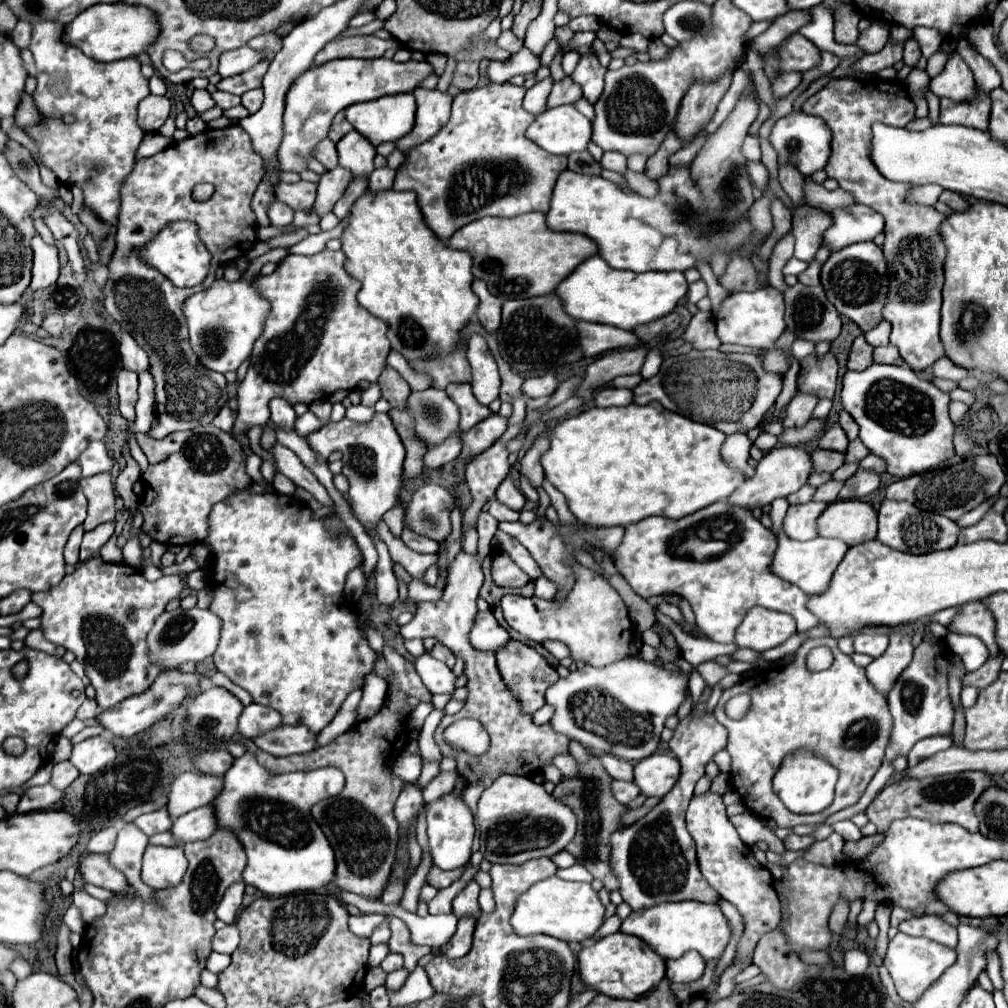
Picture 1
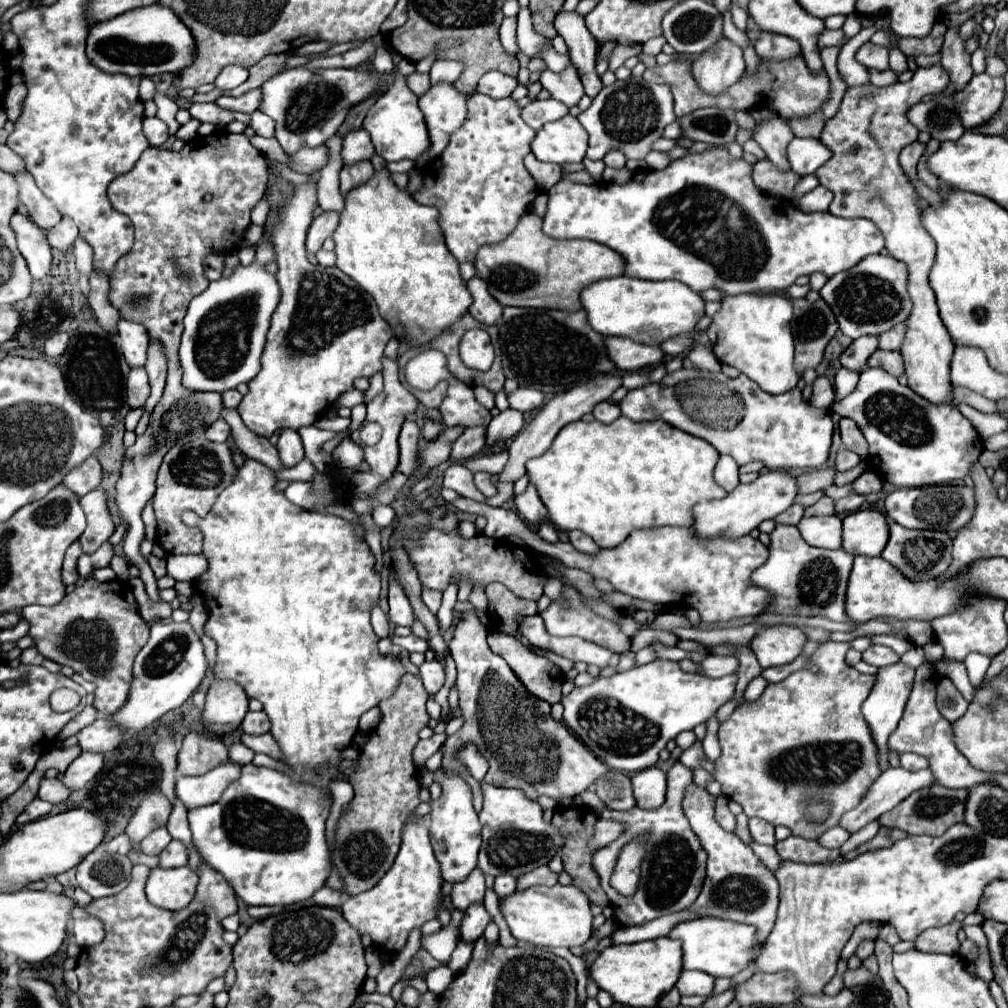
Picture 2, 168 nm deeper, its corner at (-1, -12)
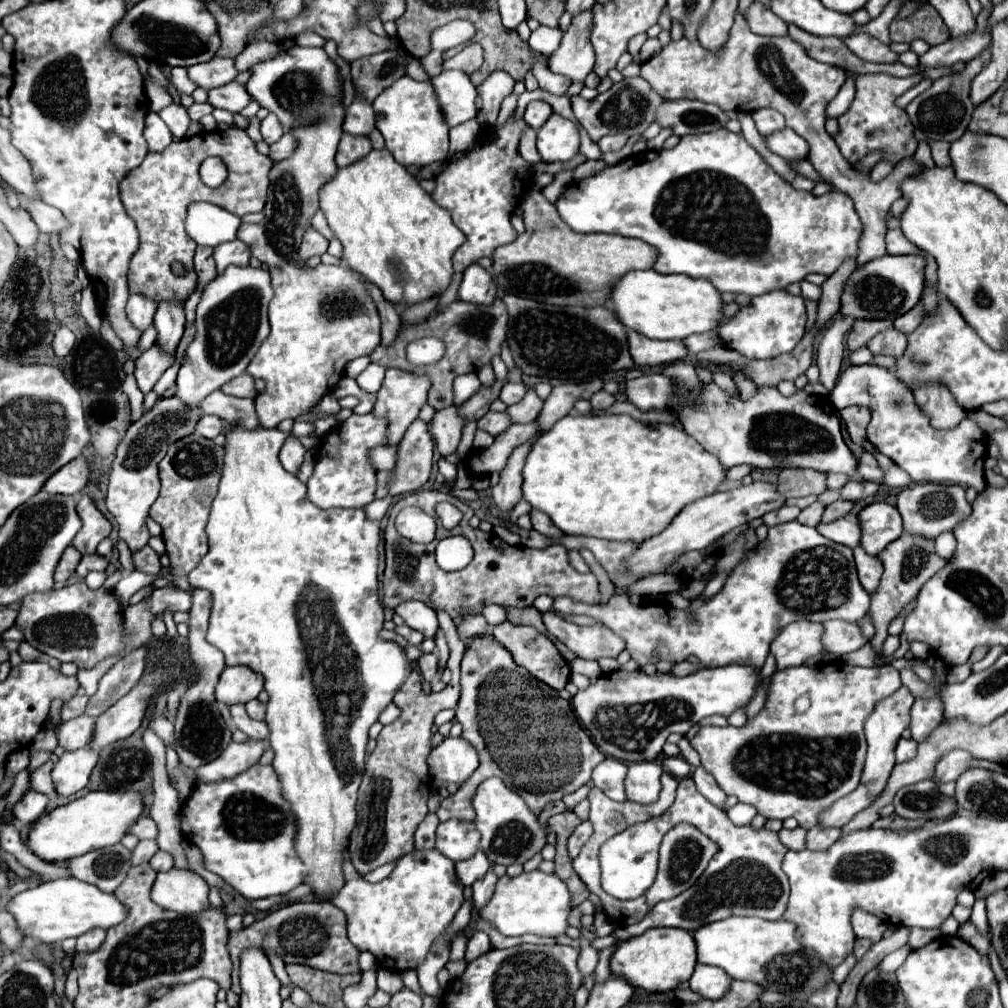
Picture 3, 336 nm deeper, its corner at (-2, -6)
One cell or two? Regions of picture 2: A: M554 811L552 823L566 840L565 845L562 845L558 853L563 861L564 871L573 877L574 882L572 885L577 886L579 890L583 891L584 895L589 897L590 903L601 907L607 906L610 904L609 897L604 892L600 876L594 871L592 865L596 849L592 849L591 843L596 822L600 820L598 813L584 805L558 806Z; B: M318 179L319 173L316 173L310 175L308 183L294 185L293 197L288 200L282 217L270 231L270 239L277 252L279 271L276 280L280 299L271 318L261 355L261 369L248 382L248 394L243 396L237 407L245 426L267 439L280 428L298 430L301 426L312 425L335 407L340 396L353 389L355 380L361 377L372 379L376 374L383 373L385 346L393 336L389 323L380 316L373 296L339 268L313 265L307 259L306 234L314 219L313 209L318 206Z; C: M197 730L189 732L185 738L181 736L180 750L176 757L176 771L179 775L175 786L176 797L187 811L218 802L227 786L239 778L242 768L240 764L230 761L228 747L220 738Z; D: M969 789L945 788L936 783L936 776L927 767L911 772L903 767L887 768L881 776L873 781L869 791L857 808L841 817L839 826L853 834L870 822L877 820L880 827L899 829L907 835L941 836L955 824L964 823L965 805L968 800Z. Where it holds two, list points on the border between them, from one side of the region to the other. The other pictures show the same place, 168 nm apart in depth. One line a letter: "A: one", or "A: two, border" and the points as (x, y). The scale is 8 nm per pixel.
A: one
B: one
C: two, border (229, 761), (220, 763), (201, 775), (179, 776)
D: two, border (936, 783), (929, 787), (916, 789), (876, 819)

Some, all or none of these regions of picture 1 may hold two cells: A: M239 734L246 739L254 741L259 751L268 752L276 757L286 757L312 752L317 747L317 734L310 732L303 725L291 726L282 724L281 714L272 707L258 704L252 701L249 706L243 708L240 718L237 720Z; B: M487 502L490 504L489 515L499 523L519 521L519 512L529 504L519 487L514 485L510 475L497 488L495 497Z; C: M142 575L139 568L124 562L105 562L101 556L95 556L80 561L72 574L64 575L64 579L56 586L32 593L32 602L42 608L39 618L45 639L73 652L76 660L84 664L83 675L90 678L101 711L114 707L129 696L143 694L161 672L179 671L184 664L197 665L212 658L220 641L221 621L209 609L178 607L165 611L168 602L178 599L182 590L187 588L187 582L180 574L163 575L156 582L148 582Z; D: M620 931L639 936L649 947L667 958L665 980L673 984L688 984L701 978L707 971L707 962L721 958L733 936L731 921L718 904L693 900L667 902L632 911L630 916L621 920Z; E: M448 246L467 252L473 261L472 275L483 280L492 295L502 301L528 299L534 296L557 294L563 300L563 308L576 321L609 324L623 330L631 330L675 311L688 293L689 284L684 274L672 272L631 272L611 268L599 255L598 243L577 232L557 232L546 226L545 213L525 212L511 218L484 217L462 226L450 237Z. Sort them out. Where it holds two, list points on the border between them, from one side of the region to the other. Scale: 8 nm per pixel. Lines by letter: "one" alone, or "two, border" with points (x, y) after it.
A: two, border (282, 724), (261, 732), (254, 740)
B: two, border (494, 497), (506, 505), (518, 512)
C: two, border (165, 611), (154, 620), (144, 641), (148, 650), (148, 660), (153, 662), (161, 671)
D: two, border (667, 959), (679, 958), (684, 953), (694, 950), (706, 962)
E: two, border (598, 255), (594, 254), (580, 263), (555, 288), (555, 293)

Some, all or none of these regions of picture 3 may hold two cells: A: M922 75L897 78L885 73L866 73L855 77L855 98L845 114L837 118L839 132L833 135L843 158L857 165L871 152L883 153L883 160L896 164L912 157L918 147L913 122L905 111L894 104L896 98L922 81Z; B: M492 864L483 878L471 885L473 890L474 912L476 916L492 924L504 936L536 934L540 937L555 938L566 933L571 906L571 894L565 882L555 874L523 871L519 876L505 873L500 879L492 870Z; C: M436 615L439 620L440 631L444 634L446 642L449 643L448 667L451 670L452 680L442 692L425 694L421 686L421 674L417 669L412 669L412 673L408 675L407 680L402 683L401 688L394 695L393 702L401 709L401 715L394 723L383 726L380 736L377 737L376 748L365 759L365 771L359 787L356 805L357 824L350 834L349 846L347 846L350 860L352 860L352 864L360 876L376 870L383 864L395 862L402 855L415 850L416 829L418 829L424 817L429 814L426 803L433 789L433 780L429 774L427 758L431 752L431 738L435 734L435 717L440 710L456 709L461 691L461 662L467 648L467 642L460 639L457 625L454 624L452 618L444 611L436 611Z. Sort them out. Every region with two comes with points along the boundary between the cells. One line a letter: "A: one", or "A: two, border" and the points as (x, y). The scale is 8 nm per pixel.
A: one
B: two, border (499, 879), (495, 884), (493, 894), (485, 905), (475, 912)
C: one

